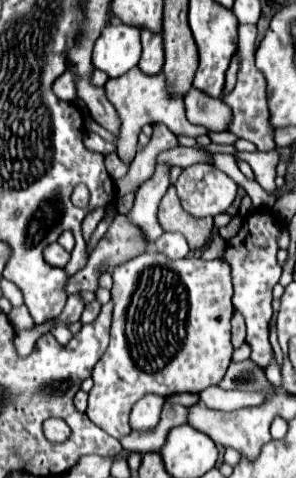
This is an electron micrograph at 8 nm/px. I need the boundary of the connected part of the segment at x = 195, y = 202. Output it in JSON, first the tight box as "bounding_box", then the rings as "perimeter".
{"bounding_box":[174,163,238,217],"perimeter":[[[196,163],[182,169],[174,186],[182,207],[194,217],[224,213],[238,191],[238,185],[212,163]]]}

